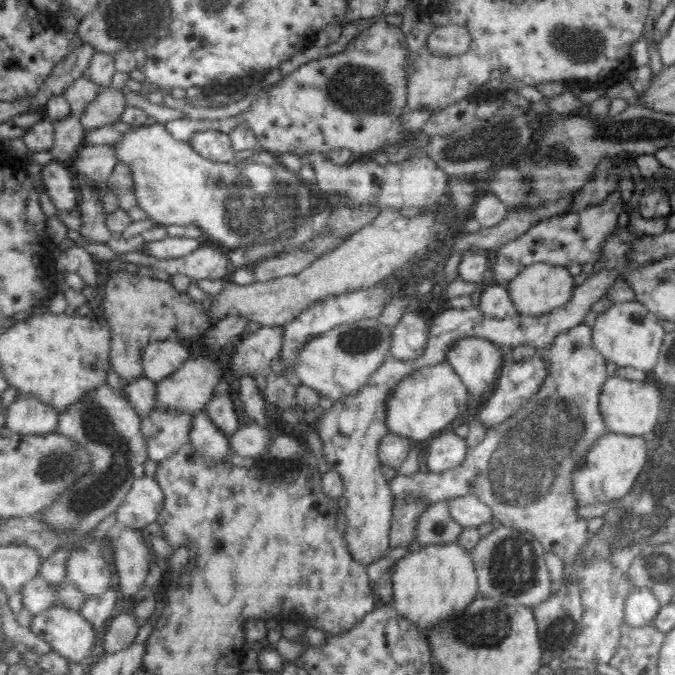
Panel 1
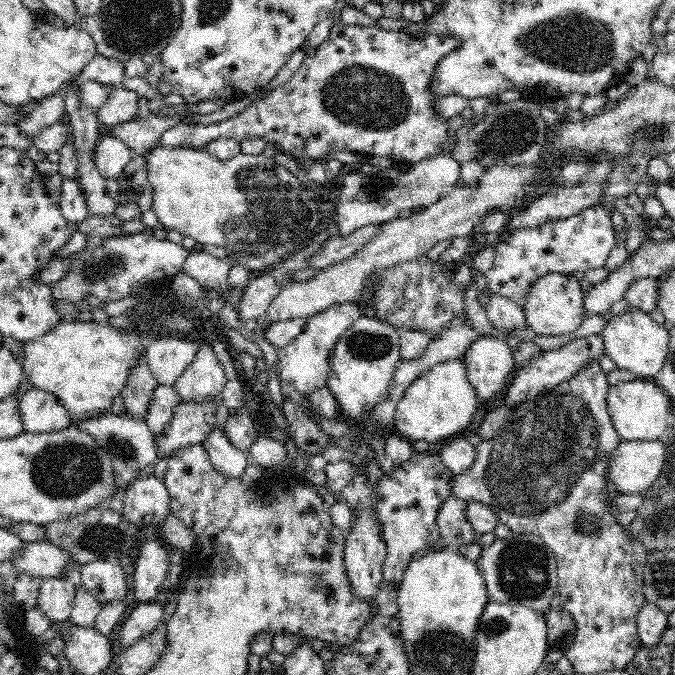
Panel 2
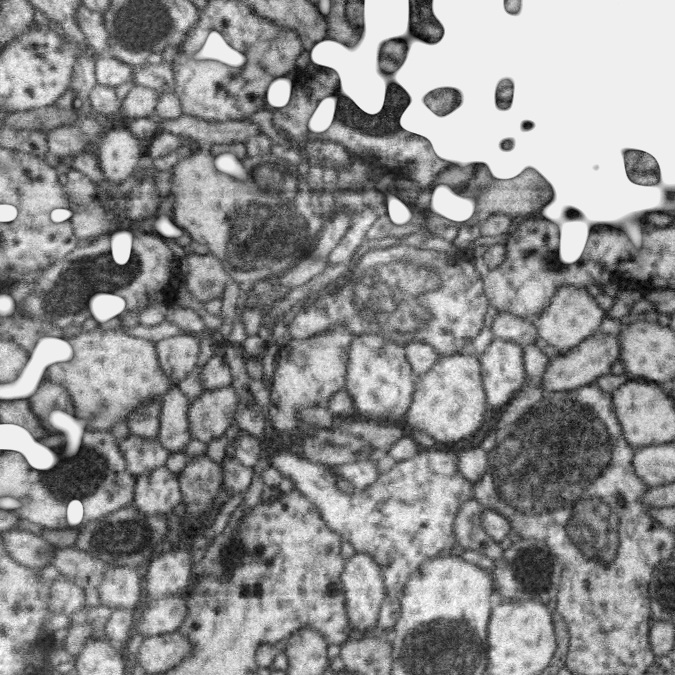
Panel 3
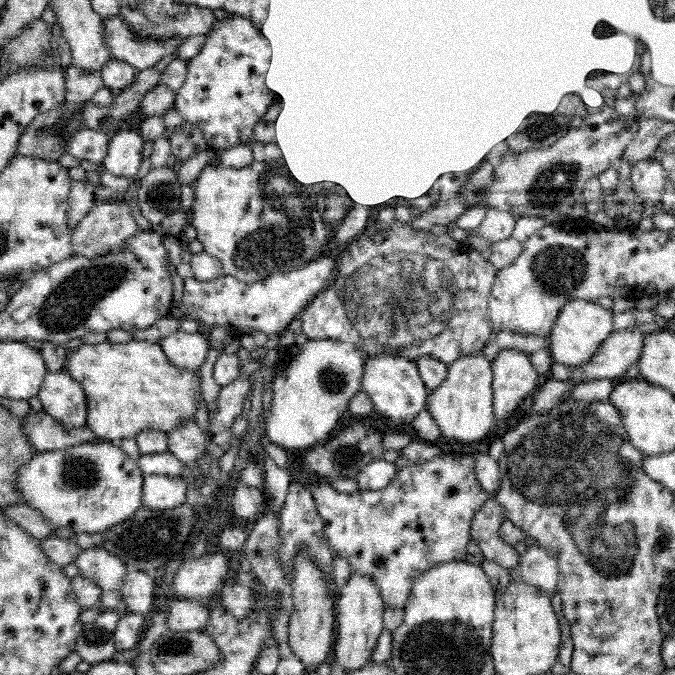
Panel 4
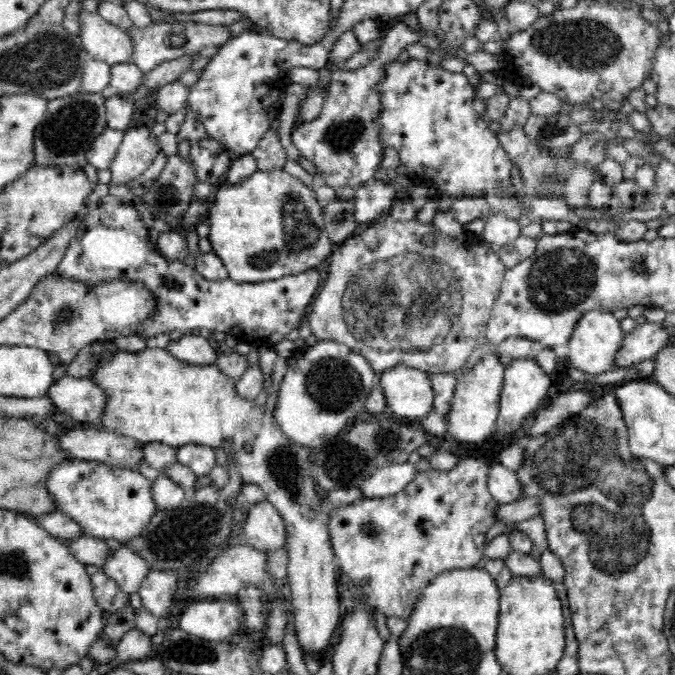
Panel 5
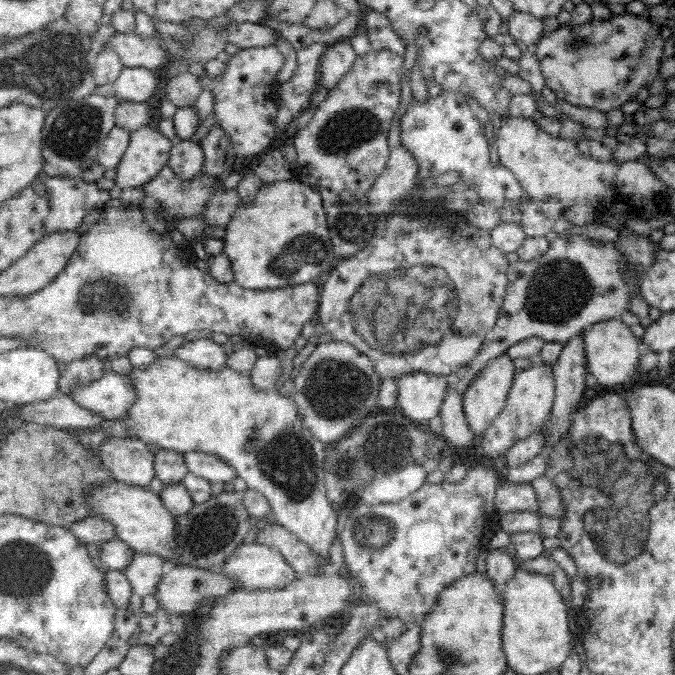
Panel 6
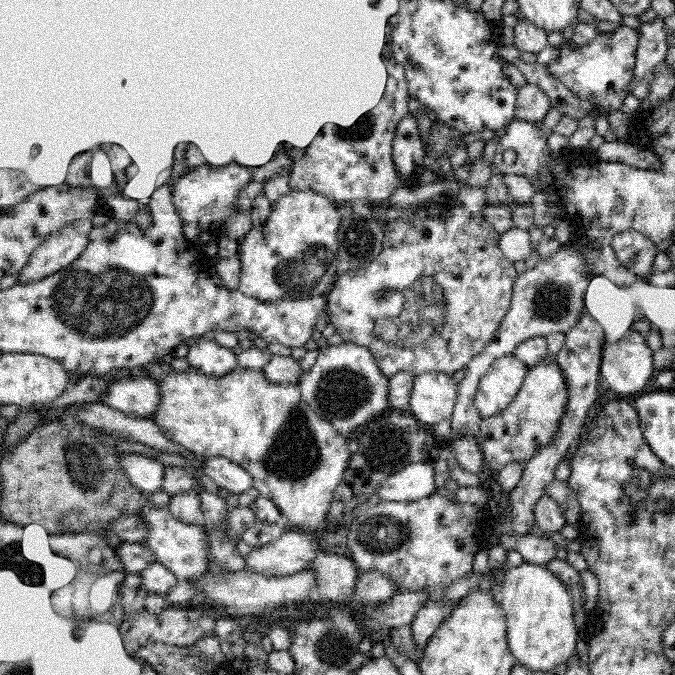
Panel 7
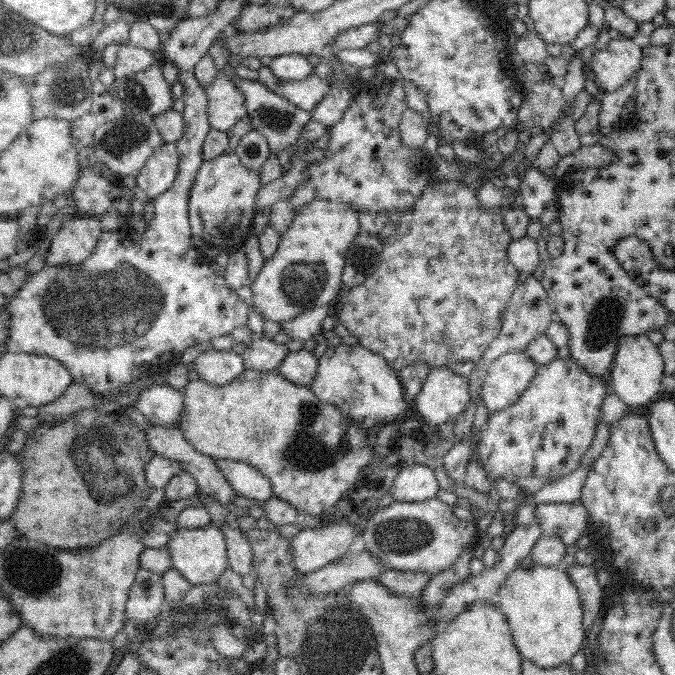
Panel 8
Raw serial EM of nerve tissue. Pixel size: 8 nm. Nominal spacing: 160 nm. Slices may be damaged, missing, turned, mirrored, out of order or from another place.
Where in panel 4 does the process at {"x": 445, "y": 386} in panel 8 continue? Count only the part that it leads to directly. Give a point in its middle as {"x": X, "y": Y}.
{"x": 397, "y": 390}

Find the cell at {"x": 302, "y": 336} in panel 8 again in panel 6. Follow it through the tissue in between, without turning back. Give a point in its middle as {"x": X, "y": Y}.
{"x": 126, "y": 287}

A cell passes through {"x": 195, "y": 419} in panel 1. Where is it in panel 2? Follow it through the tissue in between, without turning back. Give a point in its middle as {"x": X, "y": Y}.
{"x": 227, "y": 459}

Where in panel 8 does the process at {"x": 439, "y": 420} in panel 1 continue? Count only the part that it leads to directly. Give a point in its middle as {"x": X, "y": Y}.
{"x": 509, "y": 377}

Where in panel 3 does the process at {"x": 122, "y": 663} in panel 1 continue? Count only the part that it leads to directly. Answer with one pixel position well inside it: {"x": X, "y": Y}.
{"x": 157, "y": 654}

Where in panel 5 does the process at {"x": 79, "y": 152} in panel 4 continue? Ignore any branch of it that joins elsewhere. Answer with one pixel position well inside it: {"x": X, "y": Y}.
{"x": 101, "y": 155}

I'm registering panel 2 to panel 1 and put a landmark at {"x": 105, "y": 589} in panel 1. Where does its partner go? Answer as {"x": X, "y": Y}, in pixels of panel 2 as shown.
{"x": 105, "y": 589}

